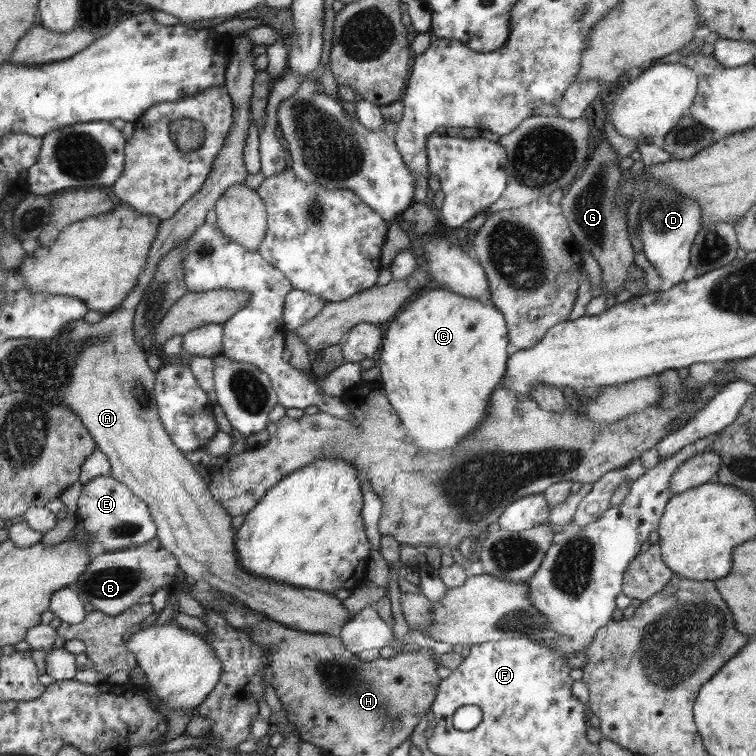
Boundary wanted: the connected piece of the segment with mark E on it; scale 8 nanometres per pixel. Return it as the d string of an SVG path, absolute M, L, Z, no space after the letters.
M110 476L95 477L82 485L77 499L76 517L82 523L90 544L98 542L105 553L130 549L157 537L157 527L147 504L125 484Z

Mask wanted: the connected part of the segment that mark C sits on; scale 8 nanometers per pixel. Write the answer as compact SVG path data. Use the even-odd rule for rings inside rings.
M441 288L425 289L383 331L378 368L381 385L407 435L427 450L443 450L481 423L488 412L489 394L505 374L505 319L488 297L467 298Z

